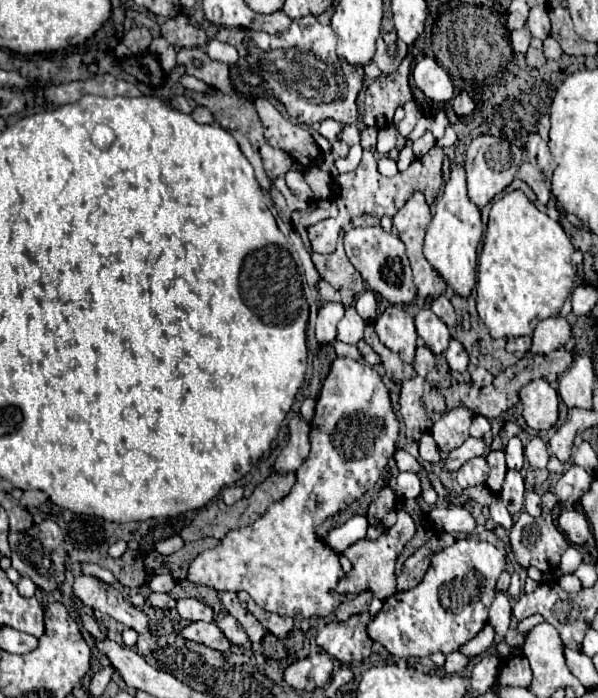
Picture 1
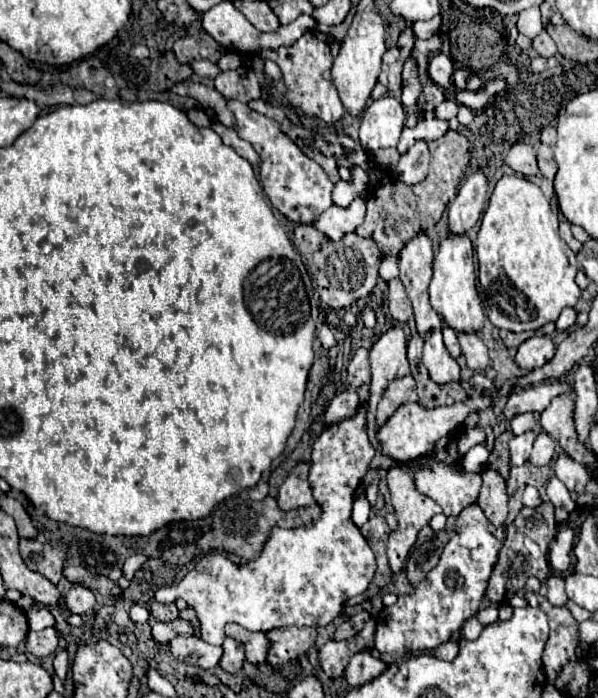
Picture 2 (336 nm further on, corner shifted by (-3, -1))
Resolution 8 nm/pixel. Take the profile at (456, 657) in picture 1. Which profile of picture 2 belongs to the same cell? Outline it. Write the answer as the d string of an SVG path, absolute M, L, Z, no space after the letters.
M449 639L445 645L439 645L439 647L435 649L435 655L437 655L439 659L451 661L451 659L457 655L457 651L459 651L459 645L457 645L457 641L455 641L455 639Z

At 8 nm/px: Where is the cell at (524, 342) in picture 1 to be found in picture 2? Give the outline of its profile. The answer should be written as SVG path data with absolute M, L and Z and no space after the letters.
M523 331L523 333L507 333L507 337L503 339L503 343L511 349L511 347L519 347L525 339L529 339L529 337L533 337L535 333L533 331Z

